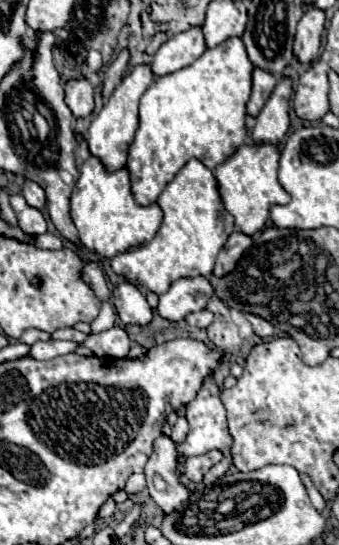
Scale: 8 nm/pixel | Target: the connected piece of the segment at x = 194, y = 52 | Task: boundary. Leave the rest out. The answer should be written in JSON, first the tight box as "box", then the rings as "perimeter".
{"box":[151,27,205,75],"perimeter":[[[191,27],[183,33],[173,35],[167,43],[159,47],[151,61],[151,69],[155,75],[167,75],[173,71],[179,71],[181,67],[187,67],[197,57],[205,53],[205,37],[201,27]]]}

